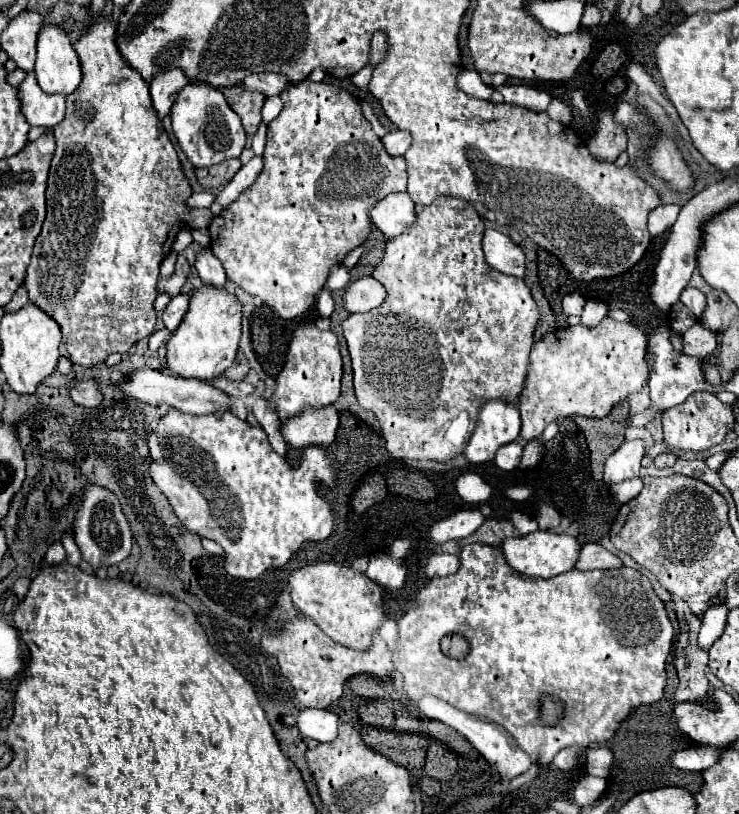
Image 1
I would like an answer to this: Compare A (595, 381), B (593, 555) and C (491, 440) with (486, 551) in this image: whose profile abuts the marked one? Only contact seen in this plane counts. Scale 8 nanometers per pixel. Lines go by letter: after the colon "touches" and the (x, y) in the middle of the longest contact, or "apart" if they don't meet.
A: apart
B: touches (597, 569)
C: apart

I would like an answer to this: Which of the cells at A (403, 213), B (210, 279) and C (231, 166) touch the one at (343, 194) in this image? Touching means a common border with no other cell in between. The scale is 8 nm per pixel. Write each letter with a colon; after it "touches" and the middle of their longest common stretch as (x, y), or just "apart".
A: touches (381, 200)
B: touches (221, 264)
C: apart

